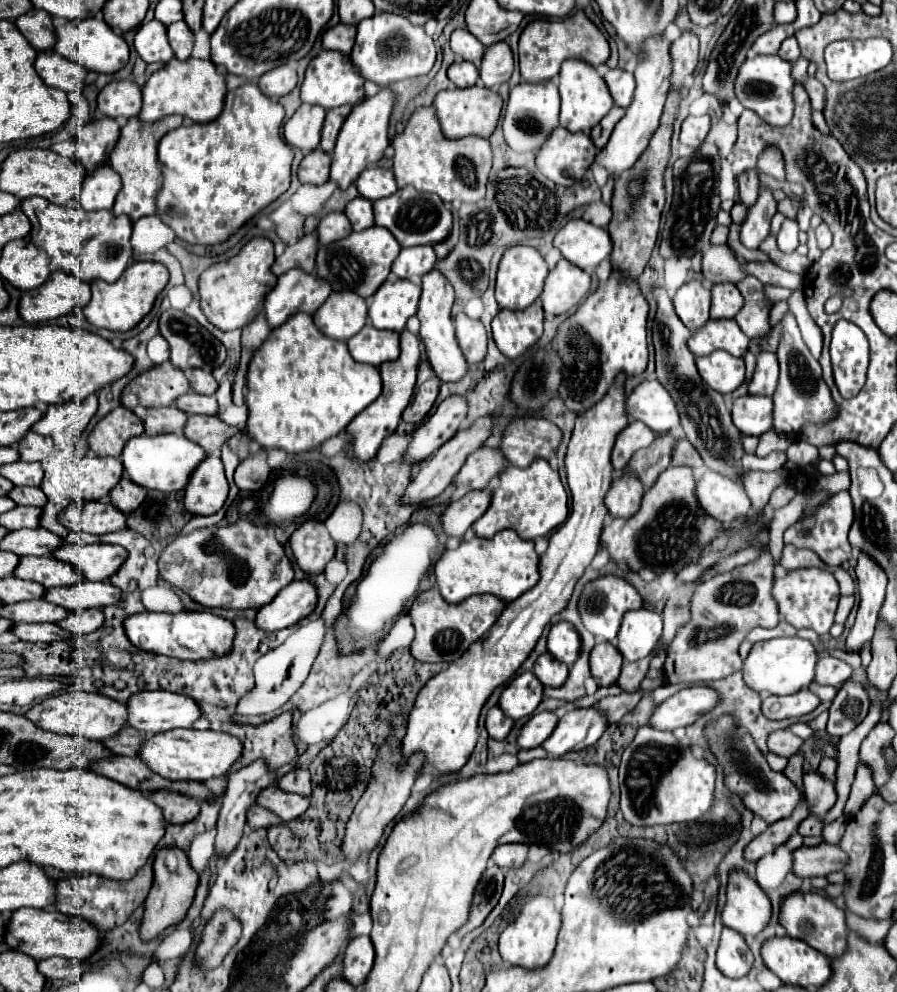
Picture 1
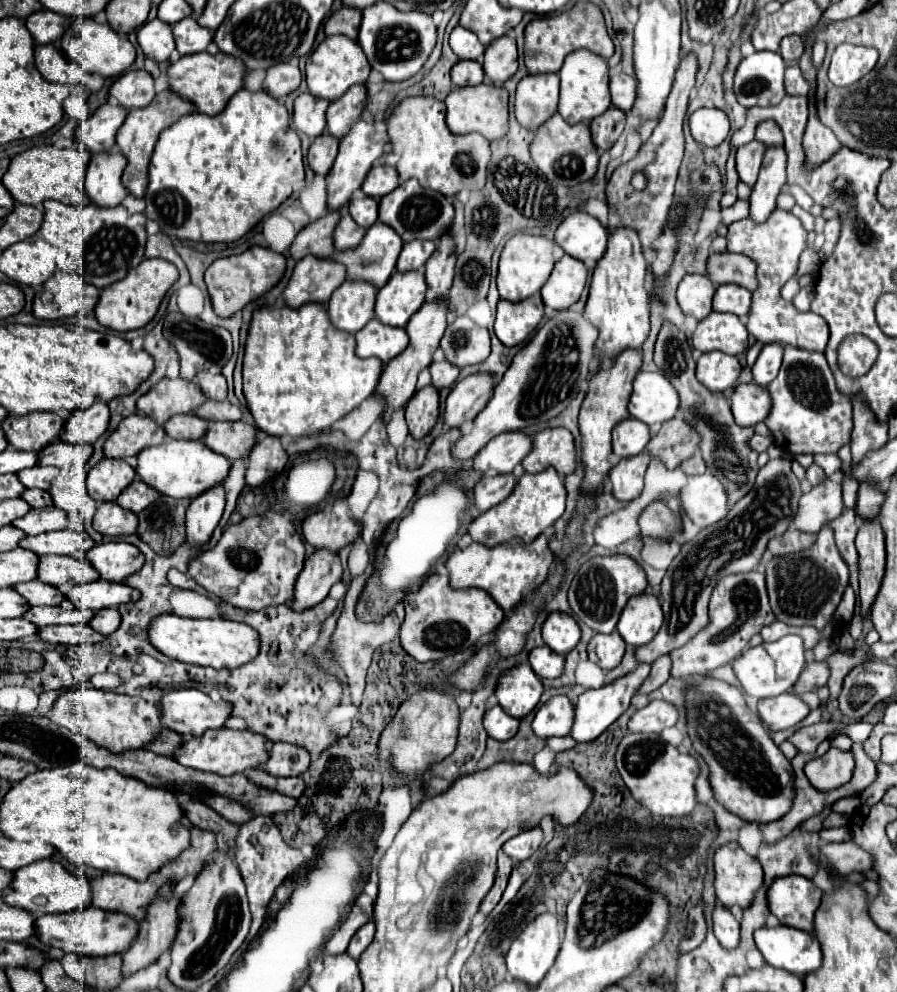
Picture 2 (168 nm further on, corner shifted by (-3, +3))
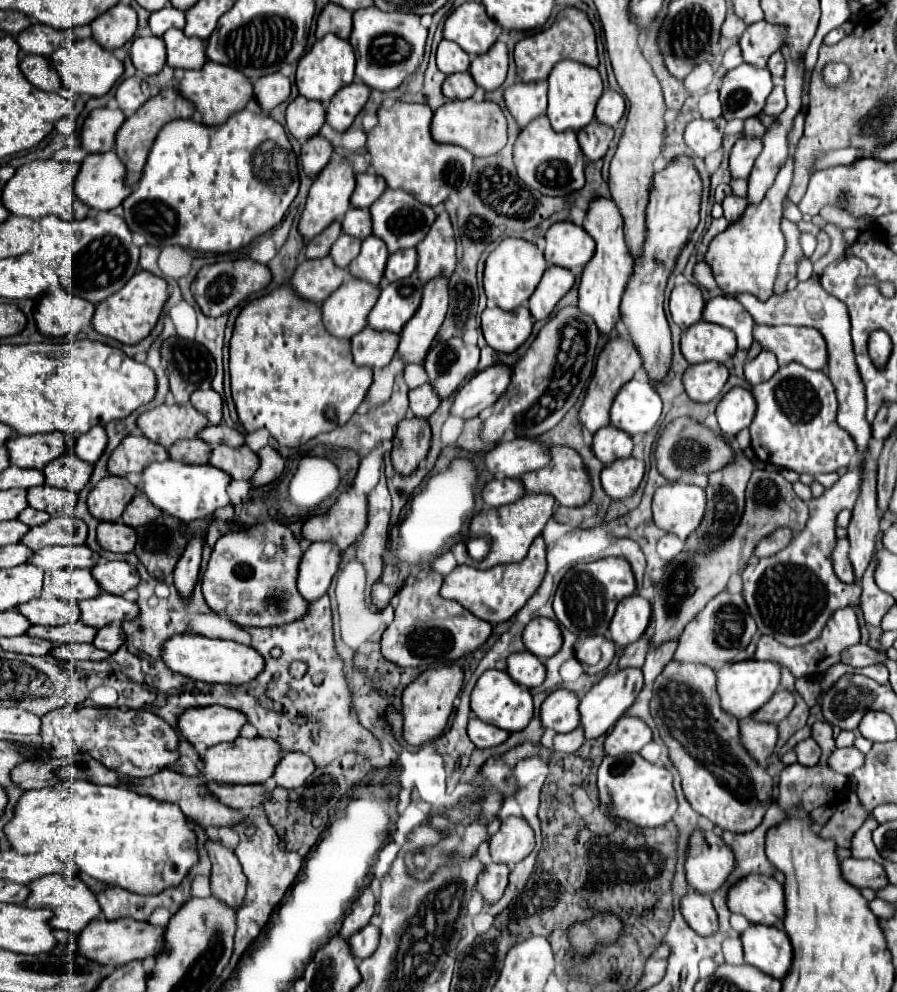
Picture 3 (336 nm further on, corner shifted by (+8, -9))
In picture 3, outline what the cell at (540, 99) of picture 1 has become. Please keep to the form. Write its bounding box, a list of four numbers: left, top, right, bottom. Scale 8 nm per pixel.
[504,82,548,128]

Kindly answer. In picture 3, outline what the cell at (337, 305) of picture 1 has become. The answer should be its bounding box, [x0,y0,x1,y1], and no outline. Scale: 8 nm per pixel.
[322,278,380,338]

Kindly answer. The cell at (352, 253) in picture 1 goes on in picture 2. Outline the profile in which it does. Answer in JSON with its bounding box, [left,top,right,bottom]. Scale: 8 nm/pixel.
[335,220,401,288]

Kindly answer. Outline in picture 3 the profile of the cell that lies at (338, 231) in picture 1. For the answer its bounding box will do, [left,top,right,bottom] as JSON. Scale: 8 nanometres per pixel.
[330,234,360,268]

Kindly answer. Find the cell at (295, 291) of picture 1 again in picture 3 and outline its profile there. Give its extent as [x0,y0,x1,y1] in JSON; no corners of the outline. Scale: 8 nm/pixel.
[290,258,346,304]

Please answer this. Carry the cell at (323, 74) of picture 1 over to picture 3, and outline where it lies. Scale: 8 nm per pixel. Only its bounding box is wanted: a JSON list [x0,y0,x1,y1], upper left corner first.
[296,34,356,104]

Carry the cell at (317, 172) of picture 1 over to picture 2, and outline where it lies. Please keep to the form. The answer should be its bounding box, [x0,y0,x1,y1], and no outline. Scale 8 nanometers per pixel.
[307,134,339,176]

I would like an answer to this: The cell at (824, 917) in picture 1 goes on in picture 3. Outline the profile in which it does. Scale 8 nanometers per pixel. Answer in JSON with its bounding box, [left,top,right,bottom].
[728,874,786,926]

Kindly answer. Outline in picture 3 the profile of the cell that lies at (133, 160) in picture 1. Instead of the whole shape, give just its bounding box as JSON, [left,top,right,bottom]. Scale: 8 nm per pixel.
[116,88,194,188]

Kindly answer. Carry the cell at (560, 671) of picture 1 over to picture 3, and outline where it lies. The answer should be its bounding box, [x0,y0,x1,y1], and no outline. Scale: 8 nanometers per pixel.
[508,652,546,688]

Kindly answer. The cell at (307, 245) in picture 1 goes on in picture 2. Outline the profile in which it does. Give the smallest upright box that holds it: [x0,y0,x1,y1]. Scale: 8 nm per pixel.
[291,212,341,260]

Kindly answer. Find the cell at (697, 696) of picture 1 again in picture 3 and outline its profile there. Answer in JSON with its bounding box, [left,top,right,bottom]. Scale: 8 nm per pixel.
[604,716,652,754]

